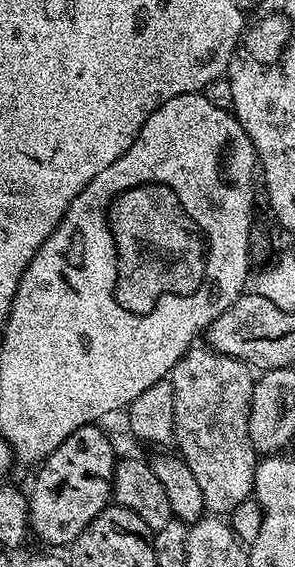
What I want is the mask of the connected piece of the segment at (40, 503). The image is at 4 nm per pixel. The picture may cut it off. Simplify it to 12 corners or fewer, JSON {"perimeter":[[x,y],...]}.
{"perimeter":[[76,429],[37,468],[31,532],[69,548],[111,506],[115,447]]}

